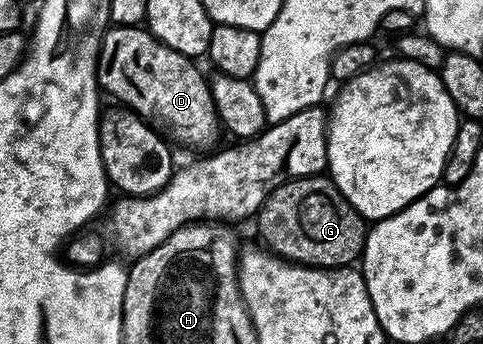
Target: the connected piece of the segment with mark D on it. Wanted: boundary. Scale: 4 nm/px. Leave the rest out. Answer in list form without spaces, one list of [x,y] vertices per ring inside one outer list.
[[[115,25],[104,32],[99,48],[99,66],[95,68],[95,75],[104,94],[112,93],[119,100],[116,102],[120,106],[130,109],[132,113],[138,113],[152,126],[160,130],[168,129],[172,142],[180,141],[191,149],[203,149],[218,139],[219,133],[221,134],[221,122],[213,103],[211,82],[206,76],[203,78],[202,71],[195,65],[198,64],[192,58],[181,55],[179,51],[173,51],[171,47],[165,47],[165,43],[158,41],[150,29],[139,25]]]

